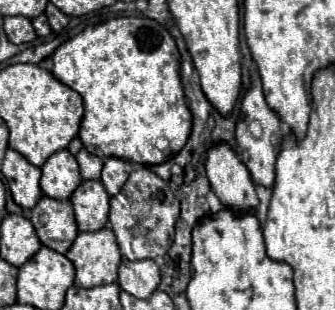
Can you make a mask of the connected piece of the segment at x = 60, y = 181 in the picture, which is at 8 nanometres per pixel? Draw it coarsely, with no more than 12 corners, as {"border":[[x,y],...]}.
{"border":[[68,149],[50,155],[40,187],[52,199],[70,199],[82,177]]}

